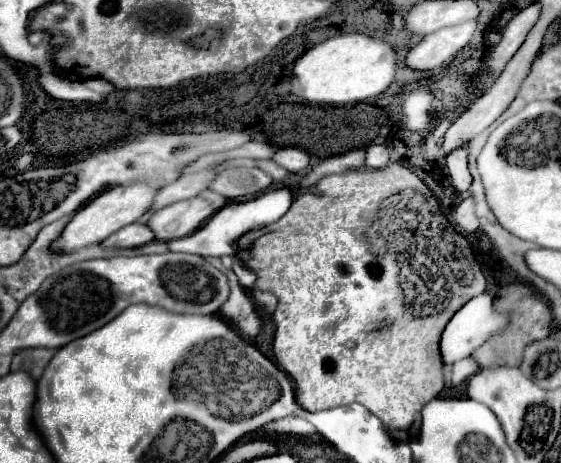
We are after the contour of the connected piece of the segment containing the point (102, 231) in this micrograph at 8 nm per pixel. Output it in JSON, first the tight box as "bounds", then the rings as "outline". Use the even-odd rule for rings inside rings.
{"bounds":[50,183,156,253],"outline":[[[142,183],[118,185],[112,189],[106,189],[104,193],[100,193],[98,197],[94,197],[92,201],[88,201],[84,207],[80,207],[76,211],[76,215],[64,227],[60,237],[50,245],[50,249],[56,253],[68,253],[68,251],[78,251],[82,247],[90,247],[94,243],[102,243],[106,237],[110,237],[112,233],[116,233],[124,225],[130,225],[136,219],[140,219],[148,211],[148,207],[152,205],[154,195],[156,195],[156,189],[142,185]]]}

